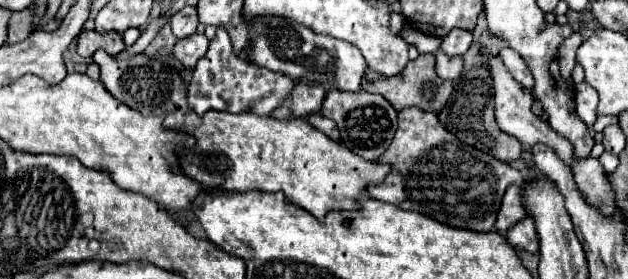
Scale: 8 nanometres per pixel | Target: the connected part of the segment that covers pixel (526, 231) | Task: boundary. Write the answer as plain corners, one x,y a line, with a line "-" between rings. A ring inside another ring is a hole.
525,218
521,222
517,222
509,232
507,232
507,242
515,248
521,248
521,250
527,250
531,254
537,254
539,250
539,236
537,236
537,230
535,230
535,224
533,224
533,218

